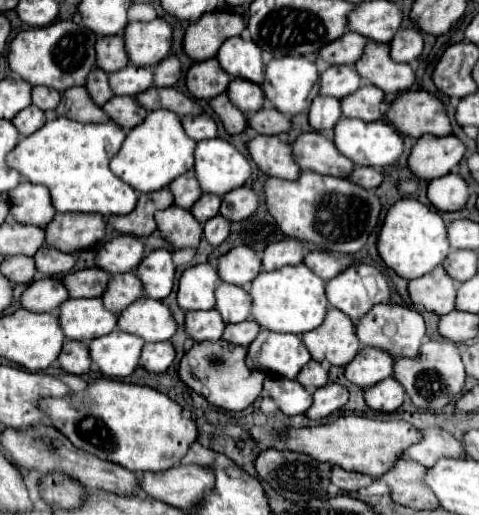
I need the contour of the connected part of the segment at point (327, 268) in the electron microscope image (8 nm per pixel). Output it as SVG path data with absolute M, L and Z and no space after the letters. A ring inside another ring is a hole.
M310 251L304 257L304 265L318 273L318 277L322 277L324 281L330 281L332 277L342 273L342 263L330 251Z

